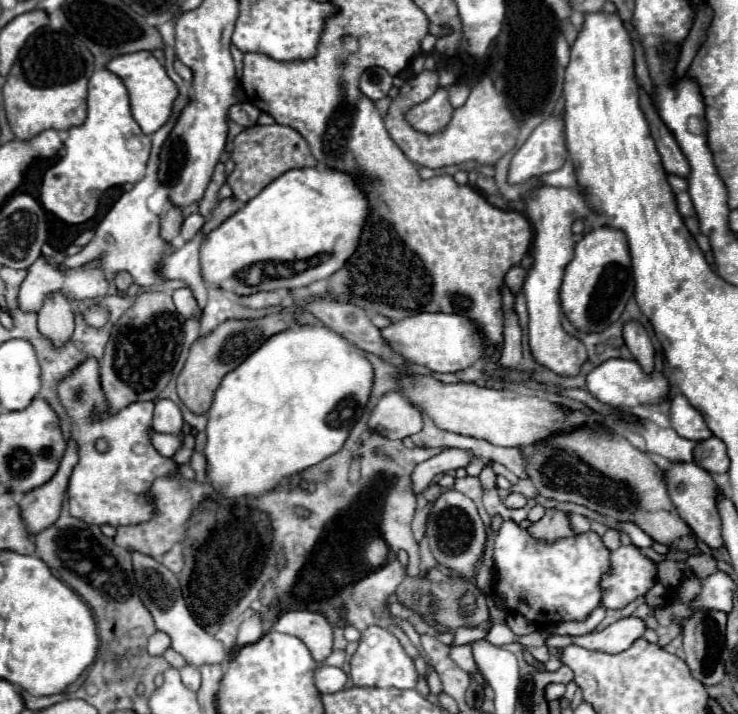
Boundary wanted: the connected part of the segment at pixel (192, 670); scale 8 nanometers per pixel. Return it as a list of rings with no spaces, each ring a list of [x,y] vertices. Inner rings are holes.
[[[186,664],[184,668],[180,668],[180,676],[182,676],[182,682],[184,682],[192,692],[198,692],[198,688],[200,688],[200,670],[198,670],[196,666]]]

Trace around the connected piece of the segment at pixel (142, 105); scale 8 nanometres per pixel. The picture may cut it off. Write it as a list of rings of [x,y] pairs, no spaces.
[[[134,52],[130,56],[116,56],[114,60],[110,60],[108,70],[124,80],[130,94],[132,116],[142,128],[142,132],[154,134],[156,130],[160,130],[172,114],[172,104],[178,96],[178,86],[170,80],[166,68],[156,60],[156,56],[152,52]]]

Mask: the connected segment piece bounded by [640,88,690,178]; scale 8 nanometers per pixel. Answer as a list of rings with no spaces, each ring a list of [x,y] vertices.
[[[640,88],[640,106],[642,106],[642,112],[644,112],[648,124],[650,124],[650,132],[652,132],[652,138],[656,142],[656,148],[660,152],[662,164],[666,168],[666,174],[676,174],[676,176],[684,176],[686,178],[690,174],[690,164],[688,164],[686,156],[682,154],[674,134],[660,120],[658,110],[656,110],[650,94],[644,92],[642,88]]]

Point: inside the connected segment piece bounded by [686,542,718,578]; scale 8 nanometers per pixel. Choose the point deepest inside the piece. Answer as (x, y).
(704, 564)

